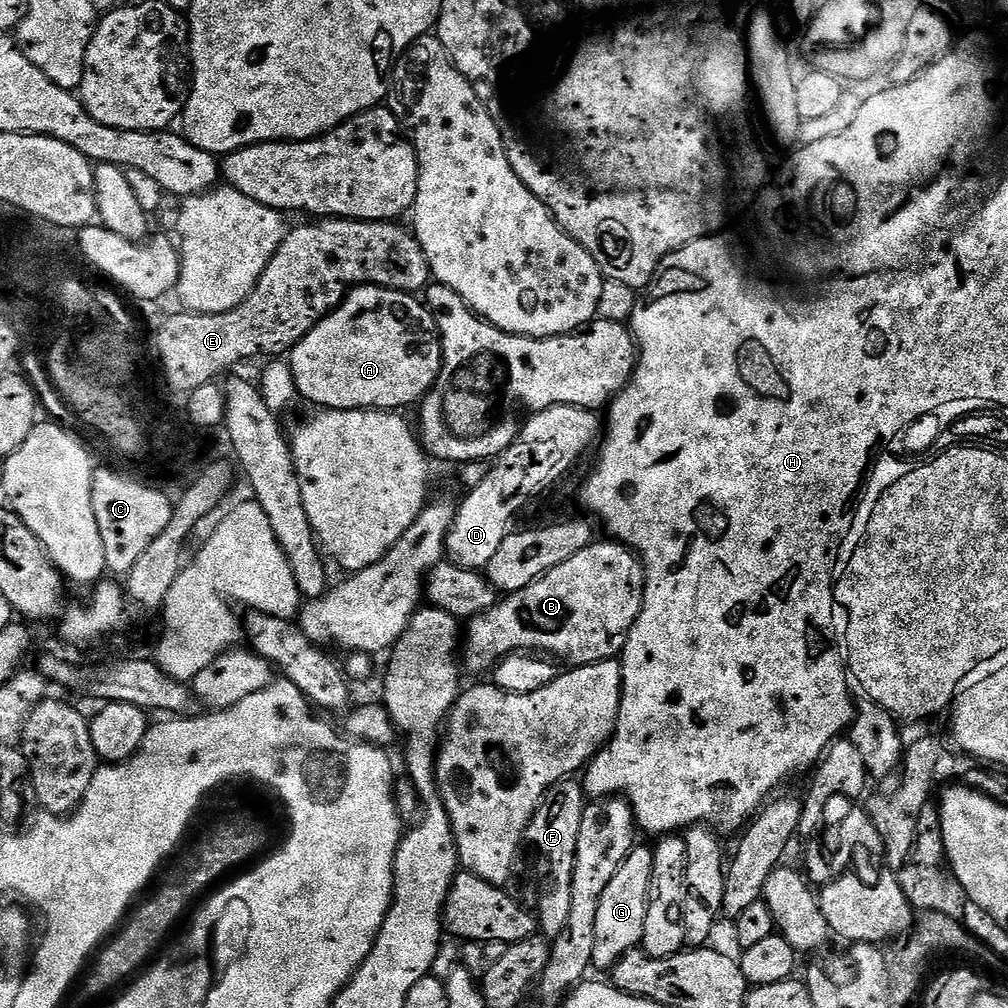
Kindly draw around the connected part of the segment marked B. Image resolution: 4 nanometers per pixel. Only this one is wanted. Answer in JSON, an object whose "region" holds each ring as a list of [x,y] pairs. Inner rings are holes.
{"region":[[[593,542],[586,550],[574,554],[574,558],[562,562],[562,566],[554,566],[554,570],[542,574],[542,578],[530,582],[530,586],[505,595],[488,613],[467,621],[462,636],[463,667],[488,674],[513,652],[547,654],[557,661],[569,660],[567,663],[572,666],[619,657],[644,605],[644,568],[632,549],[615,542],[607,543]]]}

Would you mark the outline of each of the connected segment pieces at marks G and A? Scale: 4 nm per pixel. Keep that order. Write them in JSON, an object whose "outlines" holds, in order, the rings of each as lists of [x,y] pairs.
{"outlines":[[[[637,843],[626,854],[626,862],[618,866],[614,878],[598,901],[598,919],[594,922],[594,954],[592,968],[610,970],[631,948],[639,945],[642,926],[646,923],[646,906],[650,898],[650,874],[654,874],[654,854],[649,845]]],[[[362,284],[353,287],[341,300],[340,307],[318,321],[314,326],[314,330],[310,330],[310,334],[306,334],[306,338],[302,338],[297,342],[296,347],[290,353],[292,380],[296,384],[297,393],[301,397],[305,396],[312,404],[320,404],[316,406],[319,406],[321,409],[338,412],[342,410],[358,410],[359,408],[365,410],[405,410],[404,408],[410,407],[411,404],[412,407],[419,405],[420,401],[424,399],[424,395],[434,386],[434,382],[440,373],[440,364],[443,361],[436,319],[432,317],[427,307],[415,295],[399,292],[393,288],[379,288],[377,284]]]]}

